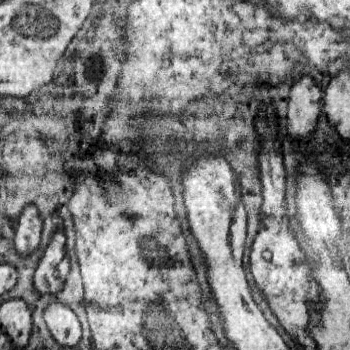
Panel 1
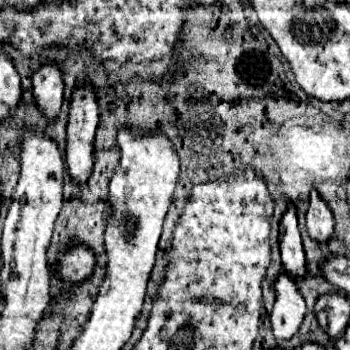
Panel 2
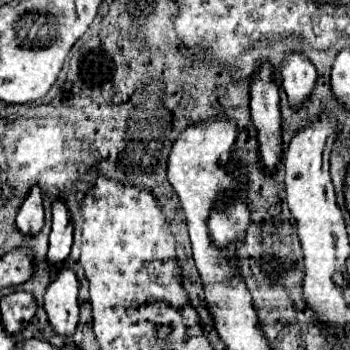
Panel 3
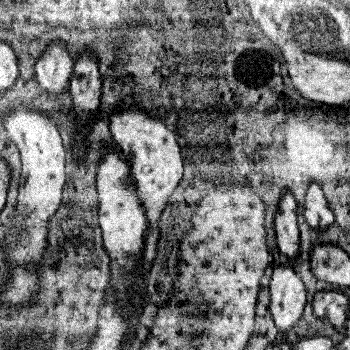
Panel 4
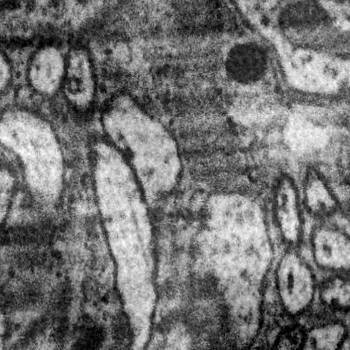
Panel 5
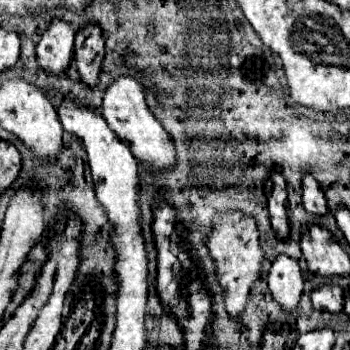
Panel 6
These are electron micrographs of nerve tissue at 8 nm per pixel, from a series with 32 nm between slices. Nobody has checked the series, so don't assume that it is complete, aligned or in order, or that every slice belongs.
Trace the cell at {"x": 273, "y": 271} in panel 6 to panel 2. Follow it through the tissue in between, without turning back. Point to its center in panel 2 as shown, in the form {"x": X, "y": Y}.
{"x": 287, "y": 314}

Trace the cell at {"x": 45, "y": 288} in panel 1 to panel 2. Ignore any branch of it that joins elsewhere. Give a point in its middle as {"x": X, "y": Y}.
{"x": 290, "y": 240}

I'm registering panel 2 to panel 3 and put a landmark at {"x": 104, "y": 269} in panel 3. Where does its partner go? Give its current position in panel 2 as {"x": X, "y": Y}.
{"x": 245, "y": 269}

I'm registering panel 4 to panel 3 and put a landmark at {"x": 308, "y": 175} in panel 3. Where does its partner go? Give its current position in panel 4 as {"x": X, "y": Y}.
{"x": 41, "y": 175}

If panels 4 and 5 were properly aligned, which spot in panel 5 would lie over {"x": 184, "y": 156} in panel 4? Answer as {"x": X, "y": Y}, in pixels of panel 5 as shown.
{"x": 183, "y": 155}

